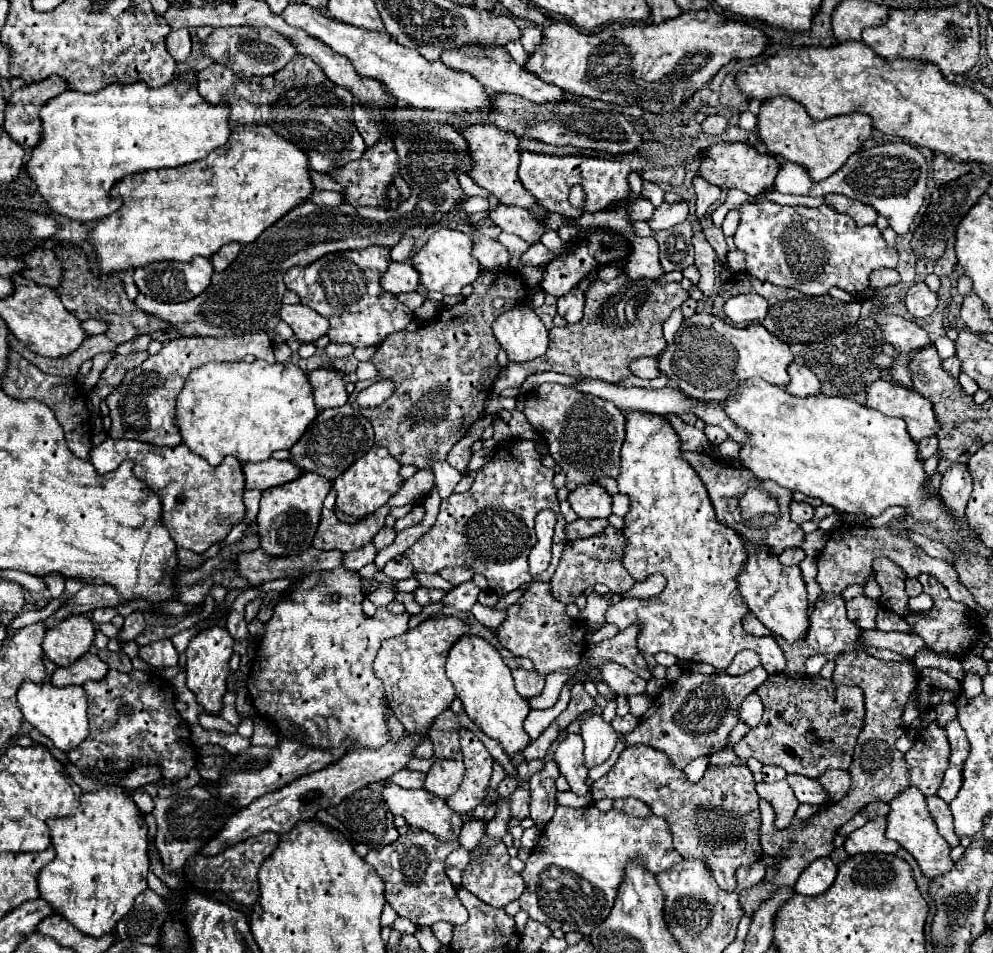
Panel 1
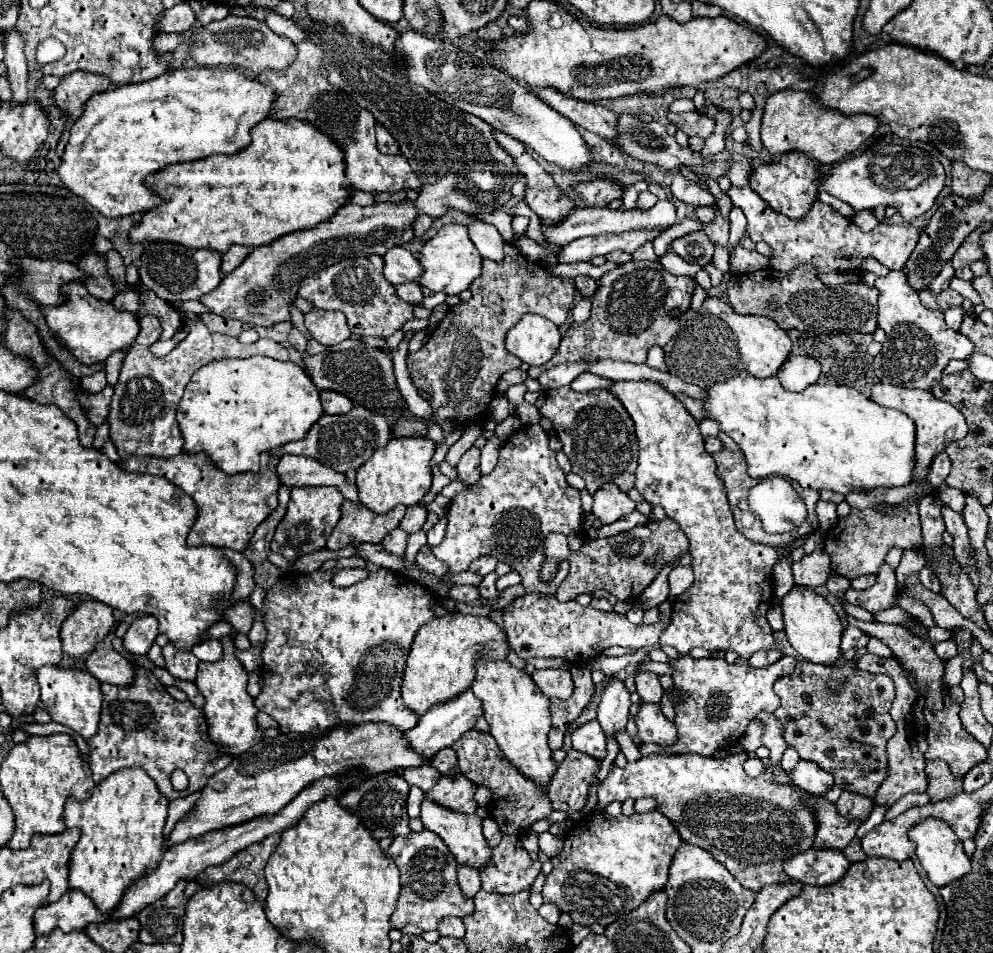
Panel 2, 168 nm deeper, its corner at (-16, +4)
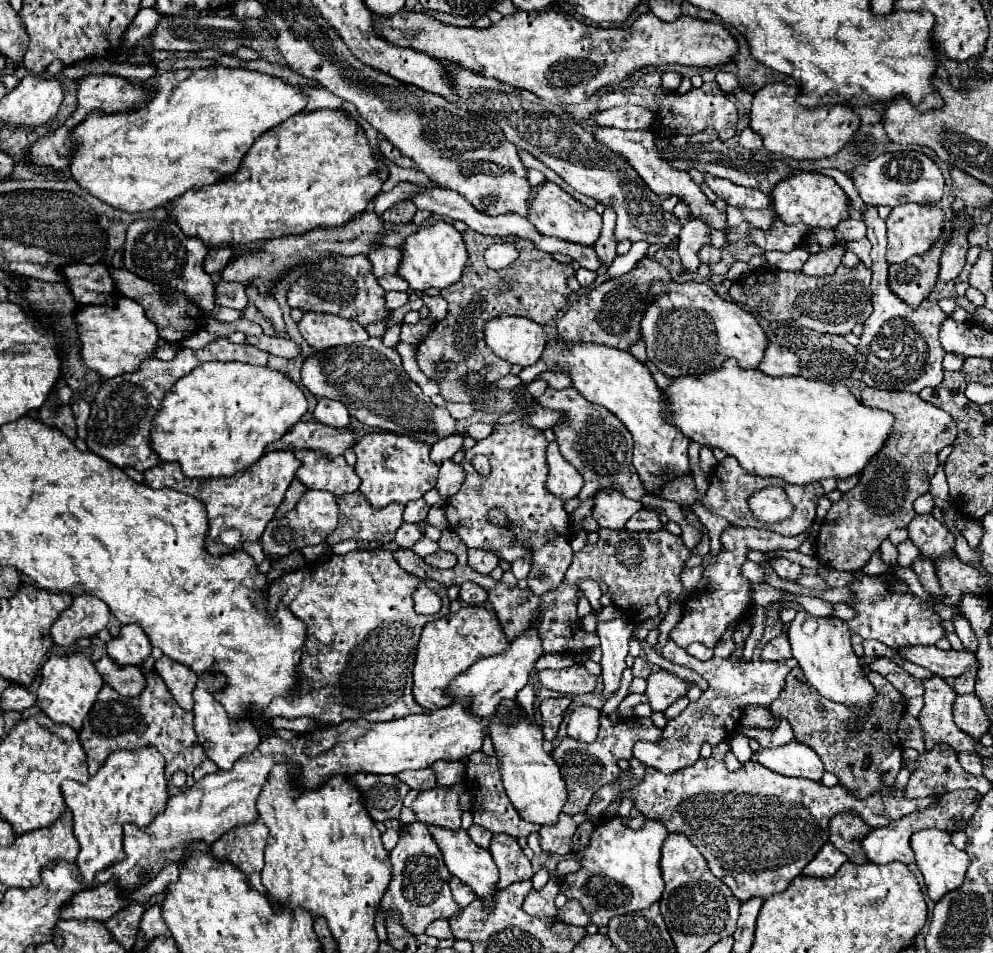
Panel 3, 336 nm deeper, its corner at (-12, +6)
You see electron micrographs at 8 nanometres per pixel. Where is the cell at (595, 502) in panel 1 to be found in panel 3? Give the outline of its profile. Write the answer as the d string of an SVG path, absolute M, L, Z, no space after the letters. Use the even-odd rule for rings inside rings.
M602 489L596 495L596 505L592 511L592 517L598 521L600 527L608 527L608 529L616 529L622 531L626 529L626 521L640 511L644 505L640 501L632 501L628 497L624 497L618 491L612 489Z

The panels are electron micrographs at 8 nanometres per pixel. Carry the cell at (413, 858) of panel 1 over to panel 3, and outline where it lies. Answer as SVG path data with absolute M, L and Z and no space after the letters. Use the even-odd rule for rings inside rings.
M420 823L404 825L400 829L400 841L396 843L396 847L390 853L390 861L392 861L392 881L388 885L388 891L382 897L384 915L390 909L396 909L402 915L404 927L410 933L420 935L432 921L448 919L460 911L460 907L456 905L452 891L448 887L450 873L442 861L440 849L438 849L436 841L432 839L426 825L420 825Z

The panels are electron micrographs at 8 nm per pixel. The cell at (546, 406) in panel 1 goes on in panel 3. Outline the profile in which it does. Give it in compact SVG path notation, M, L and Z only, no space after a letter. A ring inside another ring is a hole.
M548 387L538 401L548 409L564 409L564 413L568 413L568 425L560 425L560 429L556 429L554 433L560 445L560 453L578 469L584 479L584 487L578 495L580 501L586 501L610 483L622 485L624 495L630 499L640 499L646 495L646 489L632 465L632 435L616 415L596 403L586 401L572 387L562 391Z

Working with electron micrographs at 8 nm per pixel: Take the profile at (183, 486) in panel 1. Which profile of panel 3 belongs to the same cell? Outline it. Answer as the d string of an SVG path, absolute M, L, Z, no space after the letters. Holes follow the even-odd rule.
M268 451L254 465L250 465L250 469L238 471L236 475L230 475L230 477L186 479L182 475L180 465L176 465L176 463L158 463L156 467L148 469L148 473L144 473L144 477L152 489L168 487L168 489L176 489L180 493L200 499L208 509L208 519L210 519L210 533L208 533L206 547L212 555L224 555L230 551L218 539L224 529L238 529L242 533L240 543L258 541L262 537L266 525L274 519L276 509L284 501L284 493L300 465L302 463L294 457L292 451Z

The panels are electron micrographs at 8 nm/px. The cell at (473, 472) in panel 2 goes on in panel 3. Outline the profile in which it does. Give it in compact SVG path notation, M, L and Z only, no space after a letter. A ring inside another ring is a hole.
M450 459L438 461L436 465L438 465L438 469L440 469L436 489L438 489L440 497L442 497L444 501L448 501L448 497L452 497L452 495L458 493L460 485L462 485L462 481L464 481L464 469L462 469L462 465L452 463Z

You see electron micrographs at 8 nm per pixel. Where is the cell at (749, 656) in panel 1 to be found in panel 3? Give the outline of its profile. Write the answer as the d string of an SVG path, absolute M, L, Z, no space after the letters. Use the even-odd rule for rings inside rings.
M780 635L774 637L762 651L760 651L760 659L764 661L780 661L780 659L788 659L792 657L792 649L790 649L790 641L788 635Z

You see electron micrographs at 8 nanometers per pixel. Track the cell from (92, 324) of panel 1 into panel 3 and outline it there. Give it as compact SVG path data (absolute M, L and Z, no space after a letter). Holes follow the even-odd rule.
M216 305L214 317L221 322L233 322L241 317L241 312L232 308Z

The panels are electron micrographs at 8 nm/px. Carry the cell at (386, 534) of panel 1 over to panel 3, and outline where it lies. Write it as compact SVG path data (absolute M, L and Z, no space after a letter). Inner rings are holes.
M420 499L420 501L410 501L410 503L406 505L406 509L404 509L404 521L406 521L406 523L420 523L420 521L426 519L428 509L430 509L430 505L428 505L424 499Z

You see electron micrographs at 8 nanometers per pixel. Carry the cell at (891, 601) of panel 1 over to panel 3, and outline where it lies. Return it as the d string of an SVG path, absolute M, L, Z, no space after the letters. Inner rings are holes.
M906 539L906 541L902 541L900 545L898 545L898 563L902 565L902 567L910 567L912 565L912 561L916 559L916 555L920 553L918 551L918 547L910 541L910 539Z

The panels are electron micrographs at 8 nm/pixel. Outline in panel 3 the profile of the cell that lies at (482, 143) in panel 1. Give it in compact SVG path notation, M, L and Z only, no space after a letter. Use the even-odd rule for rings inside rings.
M546 181L544 187L532 199L532 211L528 213L528 221L534 223L536 229L544 235L560 237L564 241L572 241L572 243L588 245L588 247L592 247L598 241L600 231L602 231L602 215L582 205L580 201L576 201L572 195L568 195L564 189L560 189L558 185L550 181Z

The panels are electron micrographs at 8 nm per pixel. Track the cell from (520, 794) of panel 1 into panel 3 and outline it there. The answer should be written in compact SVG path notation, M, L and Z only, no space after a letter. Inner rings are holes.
M474 753L466 765L466 787L468 787L468 791L472 791L476 795L474 807L472 807L472 817L474 817L476 825L482 825L484 829L488 829L492 833L508 833L512 837L528 837L530 833L536 833L540 829L540 825L532 825L532 823L524 821L516 813L512 803L508 801L496 759L488 759L482 753ZM480 797L484 797L484 799L480 799Z

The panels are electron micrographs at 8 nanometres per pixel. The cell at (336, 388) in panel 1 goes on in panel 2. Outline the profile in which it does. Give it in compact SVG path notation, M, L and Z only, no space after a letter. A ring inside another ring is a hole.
M320 391L320 399L322 399L324 411L330 415L348 413L354 407L354 403L346 395L340 395L336 391Z

